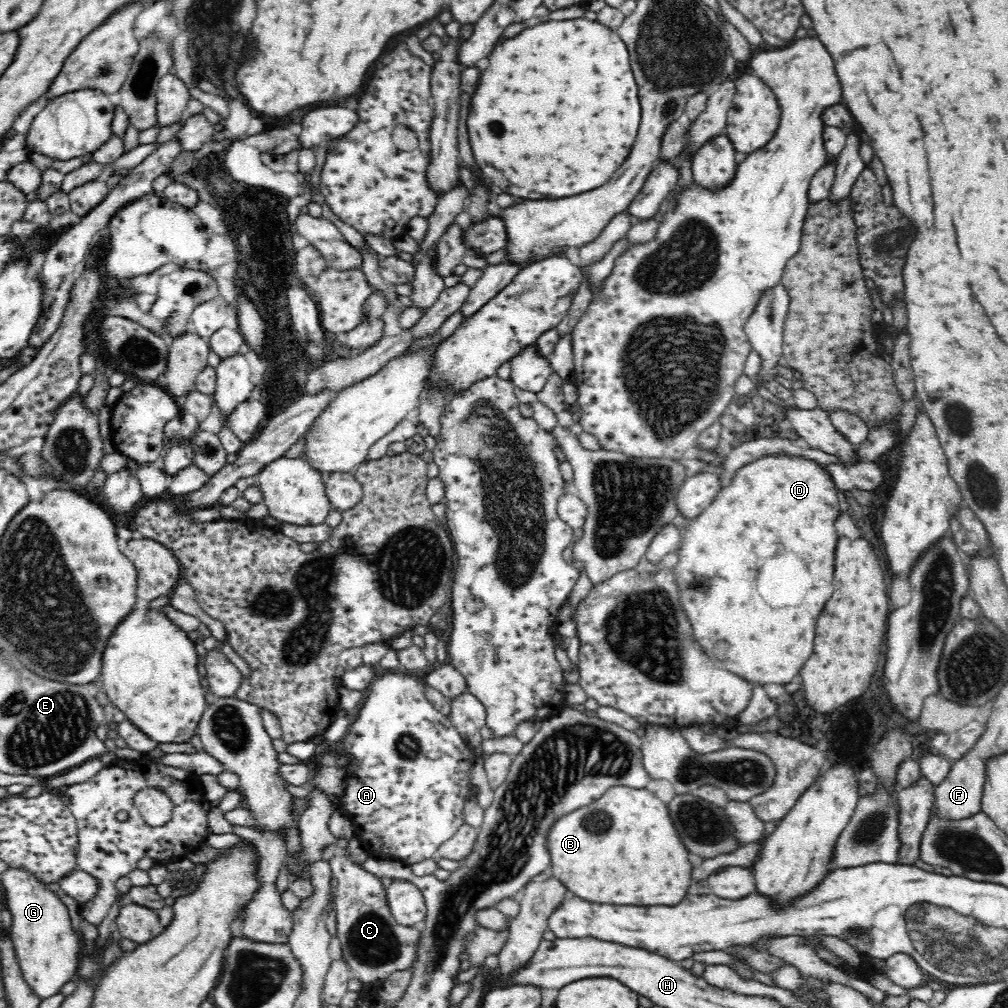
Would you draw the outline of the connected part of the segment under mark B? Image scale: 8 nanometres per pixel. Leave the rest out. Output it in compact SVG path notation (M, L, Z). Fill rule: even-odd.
M612 785L612 788L608 789L608 792L604 793L604 796L600 800L596 800L594 804L582 808L582 810L576 810L564 818L560 818L550 834L547 836L547 849L549 850L550 857L552 857L551 870L554 873L554 877L560 880L560 883L567 889L567 893L576 895L580 899L599 903L599 904L626 904L626 906L652 906L652 904L678 904L680 900L684 900L684 896L688 894L688 888L690 888L690 874L692 874L692 866L690 866L690 860L688 860L688 850L684 848L682 844L681 836L676 832L674 824L665 802L662 802L651 790L647 788L637 789L625 786ZM594 810L594 818L588 818L588 812Z

